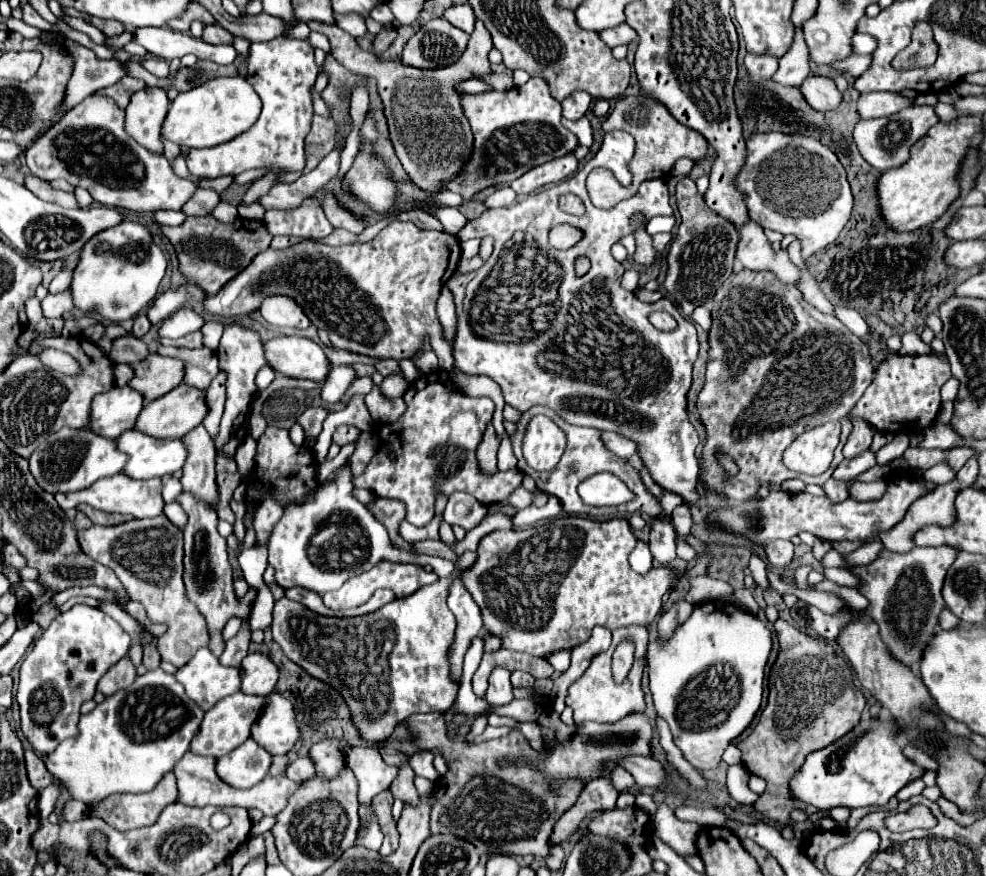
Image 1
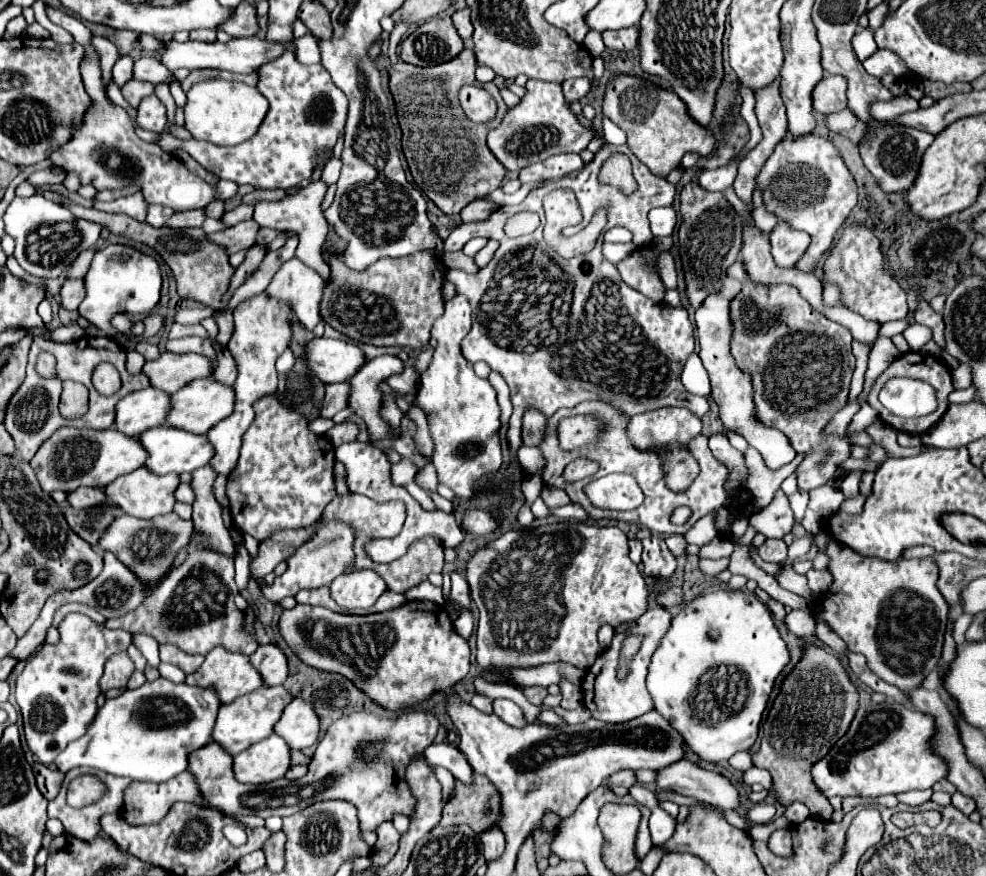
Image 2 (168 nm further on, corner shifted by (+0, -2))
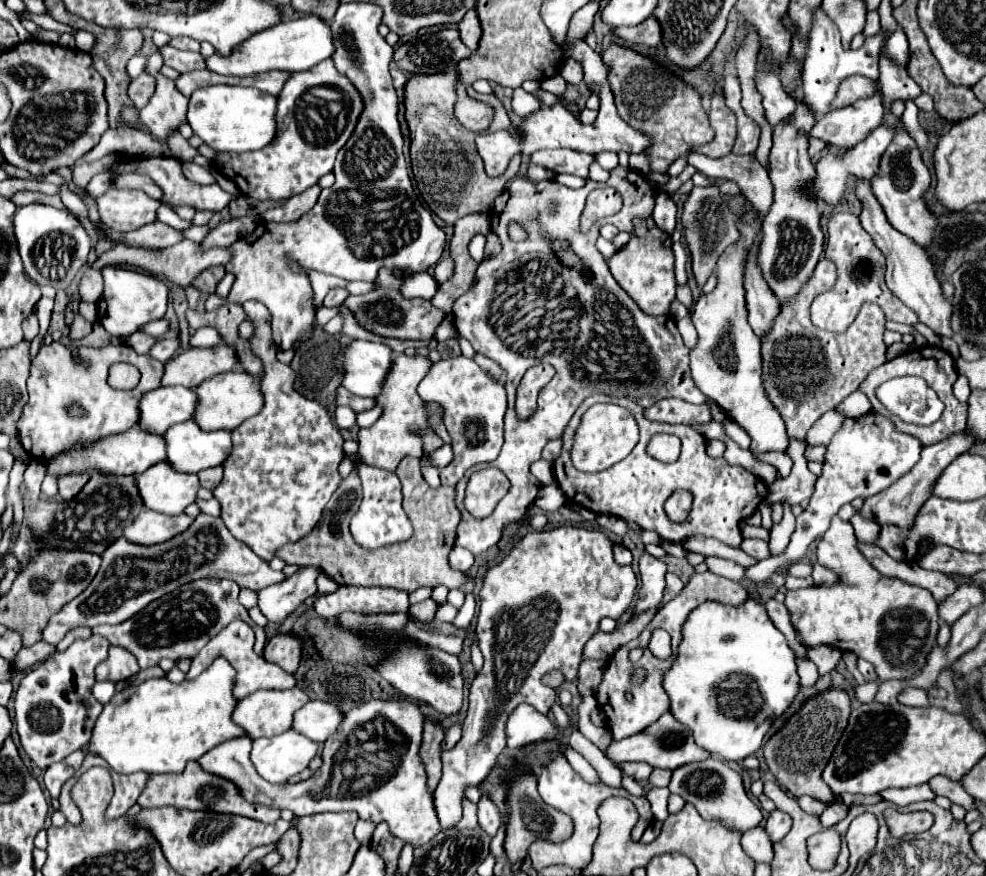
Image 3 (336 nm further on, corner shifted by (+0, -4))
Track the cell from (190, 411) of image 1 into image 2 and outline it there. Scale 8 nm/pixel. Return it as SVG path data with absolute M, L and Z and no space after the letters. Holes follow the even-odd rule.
M211 377L195 379L171 395L171 409L165 417L165 425L183 429L183 431L189 431L195 435L205 435L215 423L229 417L231 411L233 411L233 387L217 383Z

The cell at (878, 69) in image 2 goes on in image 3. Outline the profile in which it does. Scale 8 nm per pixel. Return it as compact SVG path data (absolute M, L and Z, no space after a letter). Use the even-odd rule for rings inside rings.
M897 29L889 41L887 41L887 55L889 59L893 59L899 65L907 63L909 57L909 43L907 43L907 35L903 33L903 29Z

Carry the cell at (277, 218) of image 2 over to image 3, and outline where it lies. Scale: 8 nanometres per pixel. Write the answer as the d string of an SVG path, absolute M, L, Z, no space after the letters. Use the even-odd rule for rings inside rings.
M335 288L328 292L324 298L323 305L325 307L338 307L343 304L349 296L349 292L342 288Z

